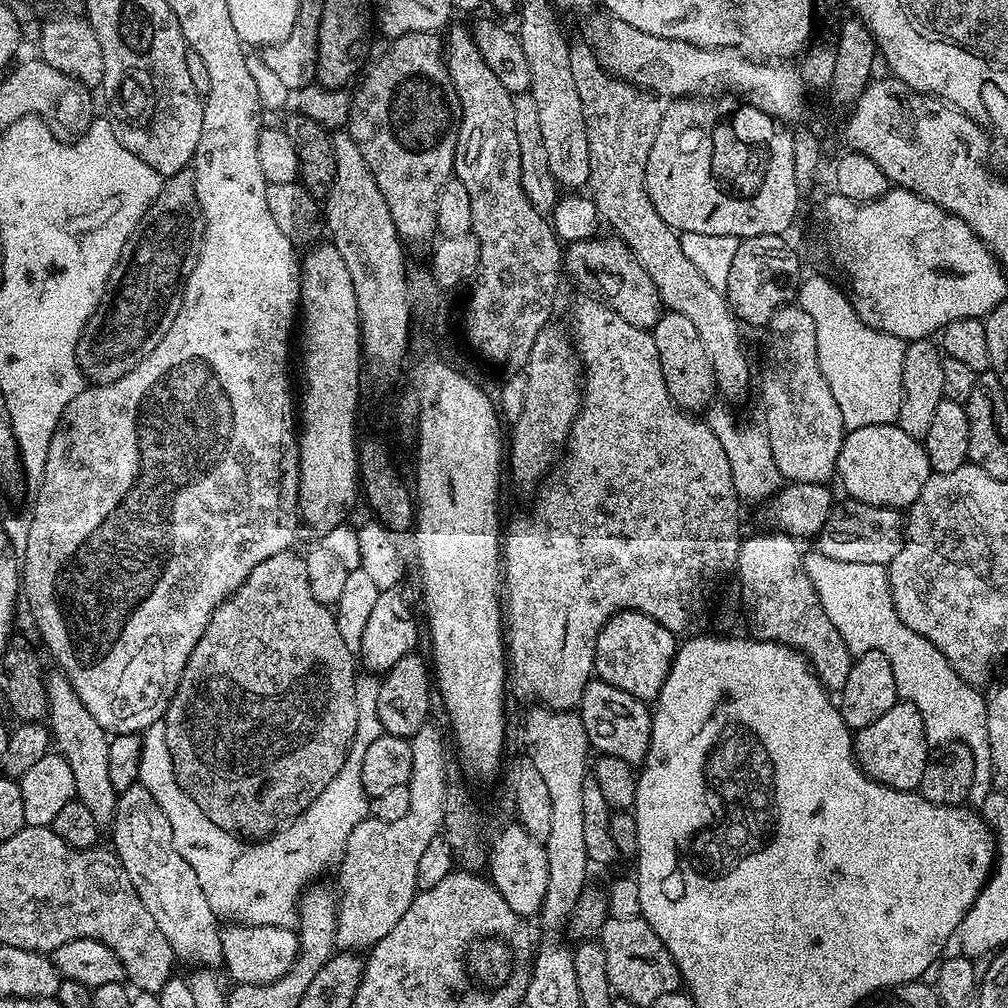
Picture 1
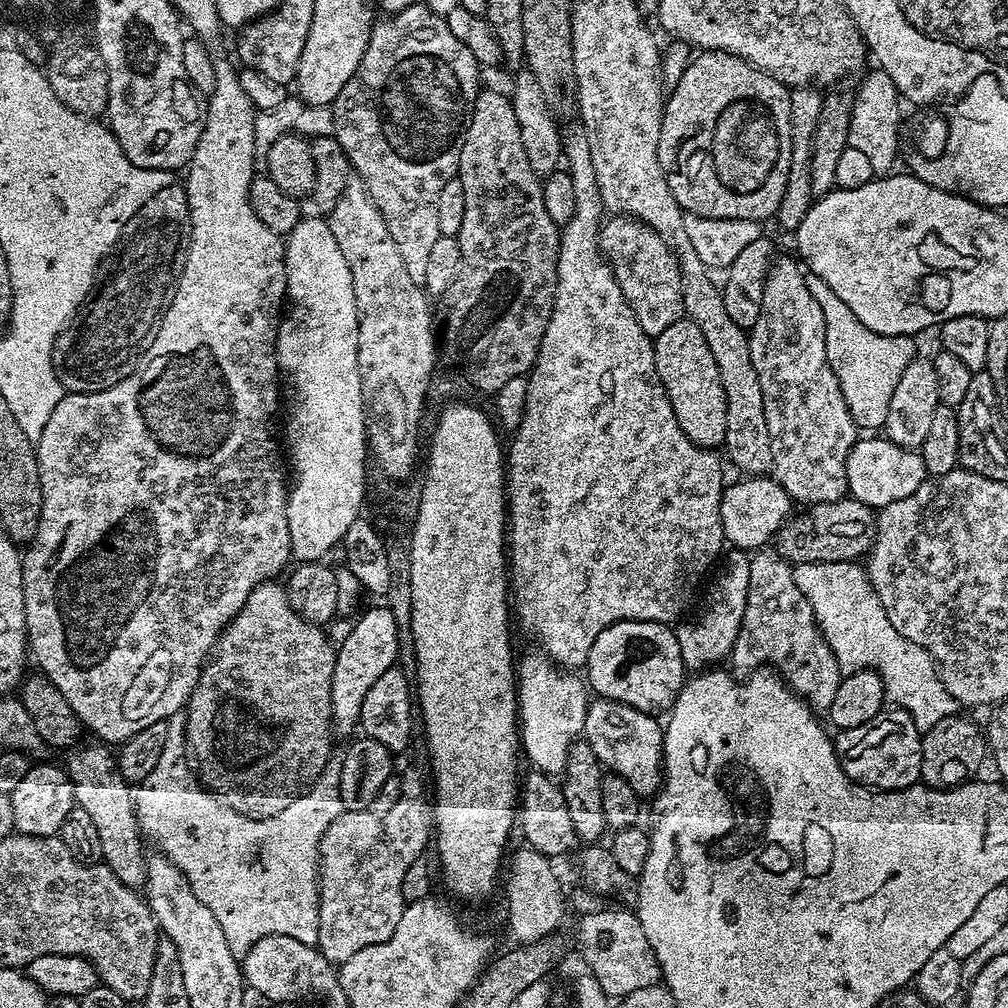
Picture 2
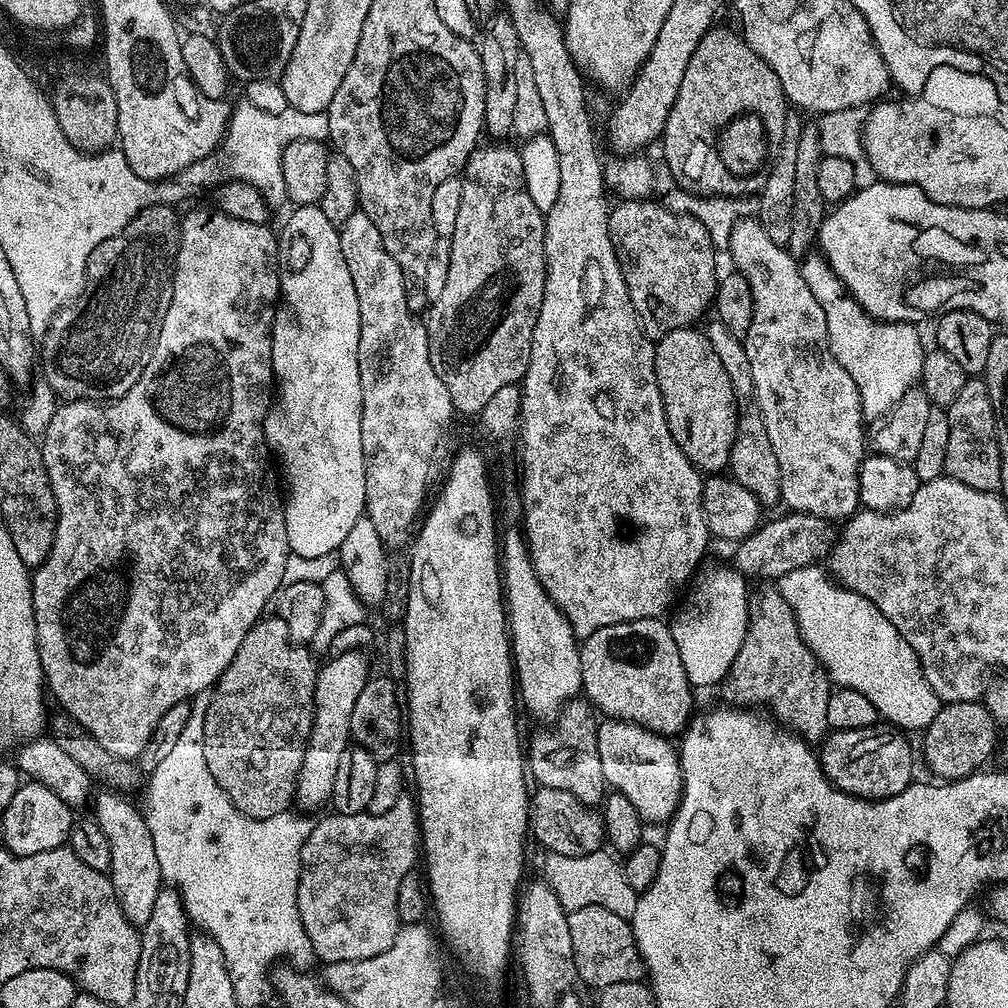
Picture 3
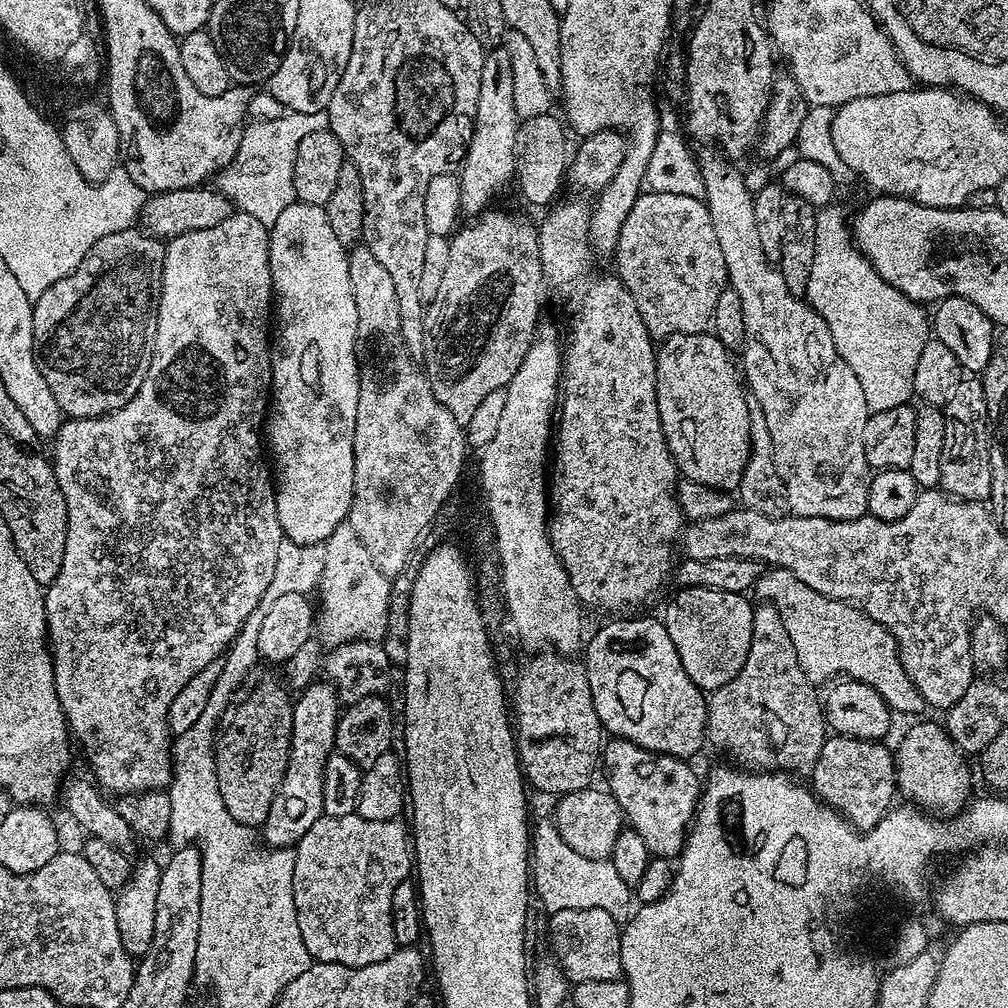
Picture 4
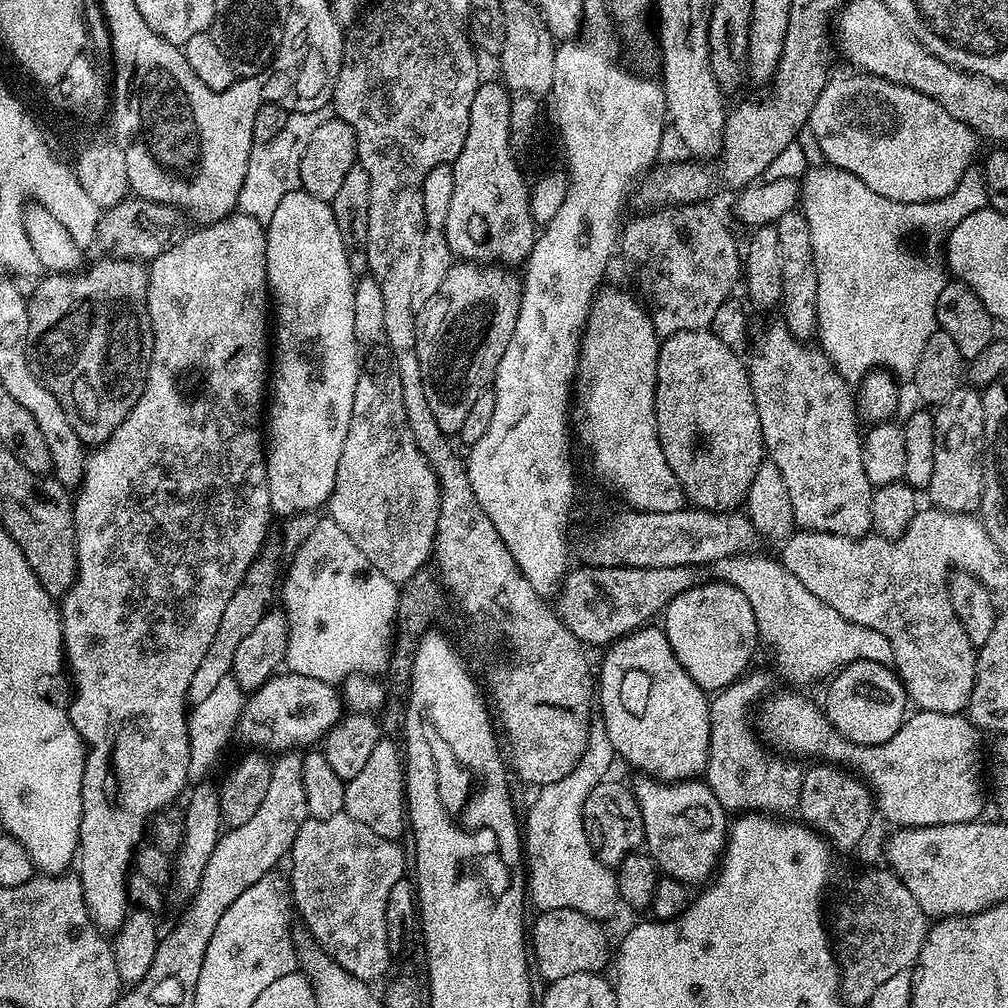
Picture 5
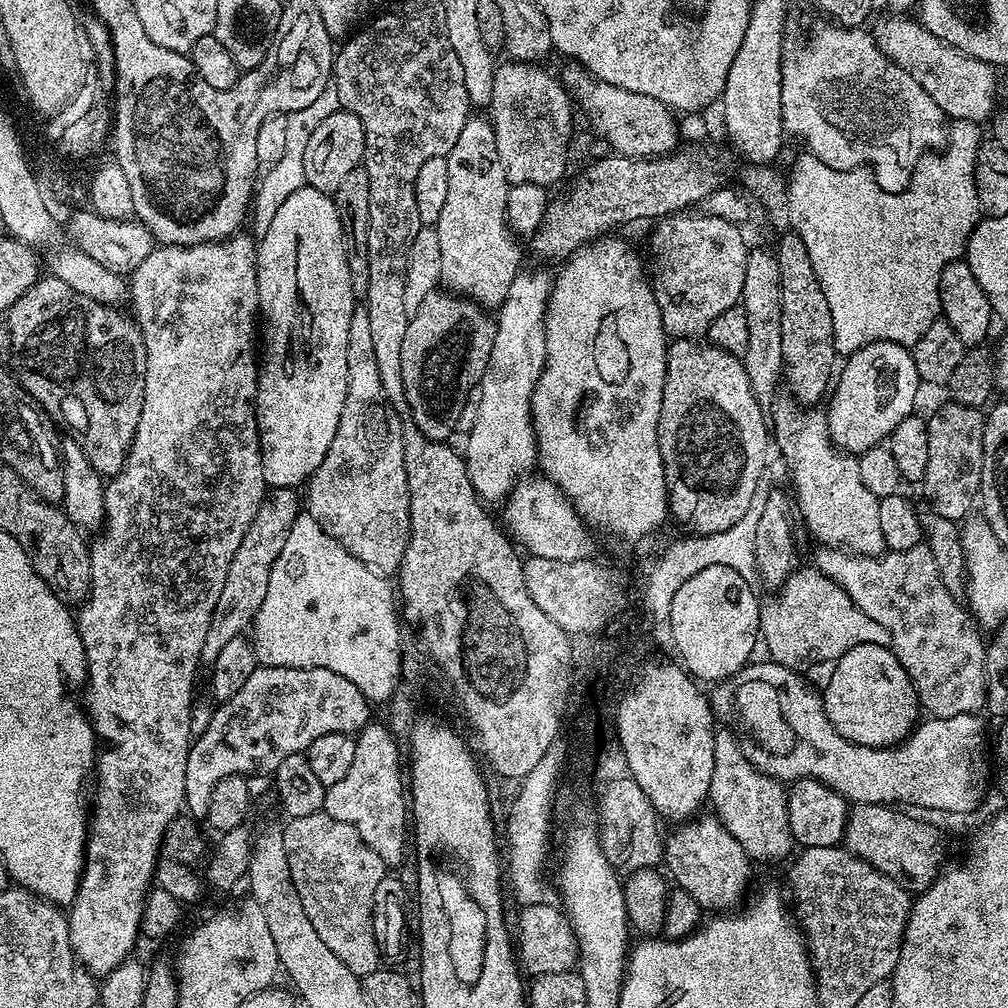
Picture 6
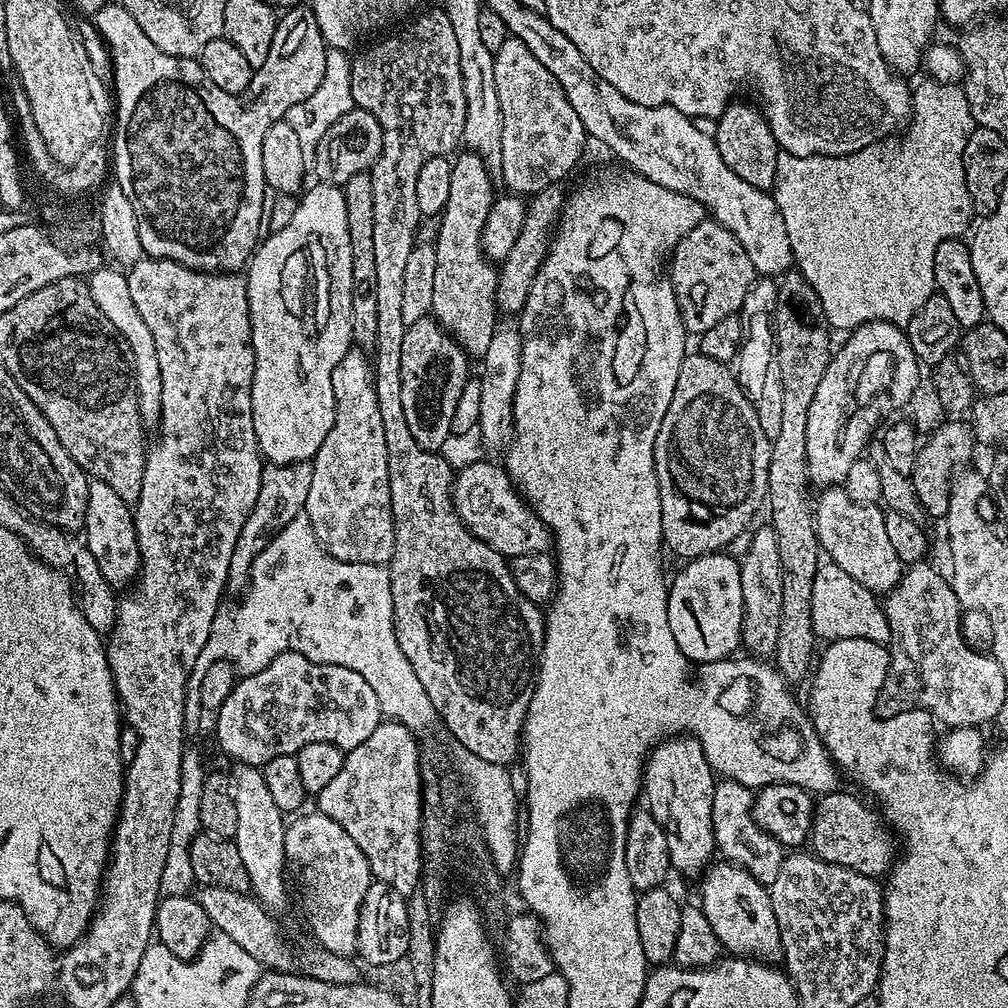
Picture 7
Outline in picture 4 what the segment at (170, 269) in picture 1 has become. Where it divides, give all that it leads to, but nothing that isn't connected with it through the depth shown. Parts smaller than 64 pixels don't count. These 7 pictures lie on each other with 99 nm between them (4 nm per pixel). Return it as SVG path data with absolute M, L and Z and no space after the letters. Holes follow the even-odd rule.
M139 227L123 228L98 238L69 276L54 282L32 305L34 350L38 370L46 378L54 399L65 417L81 420L105 416L118 410L138 394L152 361L152 339L156 336L156 307L160 304L163 240L149 236Z

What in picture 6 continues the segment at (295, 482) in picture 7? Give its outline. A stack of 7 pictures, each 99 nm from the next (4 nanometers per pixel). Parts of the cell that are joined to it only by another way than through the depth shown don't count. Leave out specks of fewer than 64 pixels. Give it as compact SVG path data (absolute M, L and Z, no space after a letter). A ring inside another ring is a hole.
M273 488L265 495L264 501L258 506L258 514L246 532L246 538L242 540L242 546L238 546L238 554L231 559L230 570L226 576L226 586L222 588L222 595L218 606L215 607L215 616L211 619L210 630L207 631L205 645L202 646L201 661L210 666L215 662L231 639L245 635L255 623L258 610L265 602L266 591L270 580L270 570L278 555L286 547L286 538L290 538L290 530L294 530L294 522L302 514L302 500L296 497L297 493L291 488Z

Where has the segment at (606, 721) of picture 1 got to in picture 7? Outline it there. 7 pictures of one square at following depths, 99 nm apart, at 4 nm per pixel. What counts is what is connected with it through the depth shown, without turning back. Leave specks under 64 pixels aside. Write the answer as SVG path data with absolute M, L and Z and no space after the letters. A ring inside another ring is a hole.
M713 863L703 873L699 881L701 884L698 904L703 908L710 927L719 938L721 949L736 958L779 965L784 959L784 951L782 938L778 934L778 918L774 918L771 891L750 878L750 874L746 874L746 870L742 870L738 865L719 863Z

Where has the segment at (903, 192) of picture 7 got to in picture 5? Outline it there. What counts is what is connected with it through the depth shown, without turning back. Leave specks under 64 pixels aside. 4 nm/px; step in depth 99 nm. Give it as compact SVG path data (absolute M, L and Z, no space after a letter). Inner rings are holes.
M976 166L968 168L958 186L941 200L899 204L874 194L846 170L823 167L804 172L799 203L810 224L818 270L819 347L849 382L859 382L877 370L911 378L930 334L938 331L936 307L946 272L934 261L907 252L900 243L911 232L943 237L962 218L988 207L984 173Z

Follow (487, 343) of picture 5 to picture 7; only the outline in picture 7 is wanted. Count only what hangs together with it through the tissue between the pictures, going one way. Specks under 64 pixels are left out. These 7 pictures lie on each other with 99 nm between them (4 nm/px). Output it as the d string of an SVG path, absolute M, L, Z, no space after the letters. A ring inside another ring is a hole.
M431 315L418 318L418 322L408 325L402 338L402 410L406 413L406 426L410 426L410 435L414 442L422 446L422 450L440 452L443 444L452 436L450 422L453 421L454 410L457 409L458 398L463 387L470 379L468 373L470 357Z

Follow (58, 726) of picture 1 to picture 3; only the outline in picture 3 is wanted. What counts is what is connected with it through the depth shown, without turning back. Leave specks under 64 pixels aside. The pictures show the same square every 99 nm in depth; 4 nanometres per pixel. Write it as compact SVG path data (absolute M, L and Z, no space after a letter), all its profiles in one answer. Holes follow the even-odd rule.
M100 790L95 793L96 812L94 818L98 826L102 826L102 834L106 834L106 842L110 842L110 866L107 875L114 886L114 894L118 898L118 906L122 906L122 914L131 924L143 926L150 922L150 914L154 910L154 902L162 887L162 877L158 870L158 857L154 855L154 838L150 838L150 826L144 819L143 811L127 800L127 795L116 790Z

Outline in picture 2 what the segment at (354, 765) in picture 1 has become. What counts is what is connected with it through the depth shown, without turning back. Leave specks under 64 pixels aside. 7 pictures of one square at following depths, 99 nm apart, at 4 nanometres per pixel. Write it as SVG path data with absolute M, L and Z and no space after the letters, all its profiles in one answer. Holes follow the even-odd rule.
M175 712L168 717L167 724L166 744L158 764L134 788L136 817L141 831L151 843L153 840L160 847L157 849L172 860L178 870L182 870L194 894L198 894L198 899L209 908L210 914L218 918L218 926L222 926L222 934L226 934L226 943L230 945L230 954L242 958L250 946L254 946L254 942L267 936L298 938L298 942L316 947L320 905L320 843L330 824L346 810L340 793L340 758L329 760L311 788L294 798L286 810L270 818L255 820L238 814L238 810L231 808L215 792L208 791L200 783L186 747L184 712Z

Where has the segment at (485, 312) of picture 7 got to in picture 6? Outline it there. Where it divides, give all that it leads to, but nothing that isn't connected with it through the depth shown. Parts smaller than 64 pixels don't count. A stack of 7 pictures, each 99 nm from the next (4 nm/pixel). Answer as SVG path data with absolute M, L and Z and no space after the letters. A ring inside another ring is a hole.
M484 114L469 115L454 150L449 152L450 183L442 214L434 227L442 245L443 287L473 300L485 310L499 309L510 294L510 282L522 271L520 244L508 227L509 182L506 166L498 158L498 142L491 119Z

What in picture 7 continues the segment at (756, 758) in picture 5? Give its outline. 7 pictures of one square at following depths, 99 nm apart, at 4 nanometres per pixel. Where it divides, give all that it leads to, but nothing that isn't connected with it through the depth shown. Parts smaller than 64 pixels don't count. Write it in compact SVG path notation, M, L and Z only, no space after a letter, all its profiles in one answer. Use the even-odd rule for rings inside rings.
M721 779L717 783L712 806L716 850L727 863L738 865L742 870L746 870L746 874L750 874L750 878L754 878L765 886L771 886L774 878L778 878L778 870L782 870L786 849L774 838L770 838L770 834L766 834L758 826L758 822L754 822L753 795L753 789L733 780Z

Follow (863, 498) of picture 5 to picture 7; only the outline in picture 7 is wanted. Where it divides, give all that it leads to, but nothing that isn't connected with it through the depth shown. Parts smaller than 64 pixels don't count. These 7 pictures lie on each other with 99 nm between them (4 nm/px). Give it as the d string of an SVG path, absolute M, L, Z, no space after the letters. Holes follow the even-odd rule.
M843 486L823 489L819 495L814 500L814 523L823 555L831 563L842 566L854 582L862 582L866 590L877 594L891 592L904 575L905 565L900 563L898 554L894 554L886 534L885 509L874 504L854 502Z

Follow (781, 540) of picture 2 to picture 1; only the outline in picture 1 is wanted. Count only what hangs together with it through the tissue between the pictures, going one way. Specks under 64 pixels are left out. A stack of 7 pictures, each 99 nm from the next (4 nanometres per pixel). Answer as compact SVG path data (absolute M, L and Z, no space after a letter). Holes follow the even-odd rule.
M851 498L845 501L845 504L837 503L830 518L826 518L826 526L822 526L818 537L818 550L838 562L888 565L904 545L905 513L899 508L870 506Z

